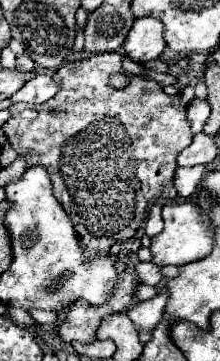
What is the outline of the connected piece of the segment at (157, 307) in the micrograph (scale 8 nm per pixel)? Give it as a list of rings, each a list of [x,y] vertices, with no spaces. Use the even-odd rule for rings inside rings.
[[[163,290],[157,297],[149,301],[139,301],[127,309],[127,317],[133,321],[143,345],[151,341],[151,331],[161,321],[165,303],[167,303],[167,291]]]

